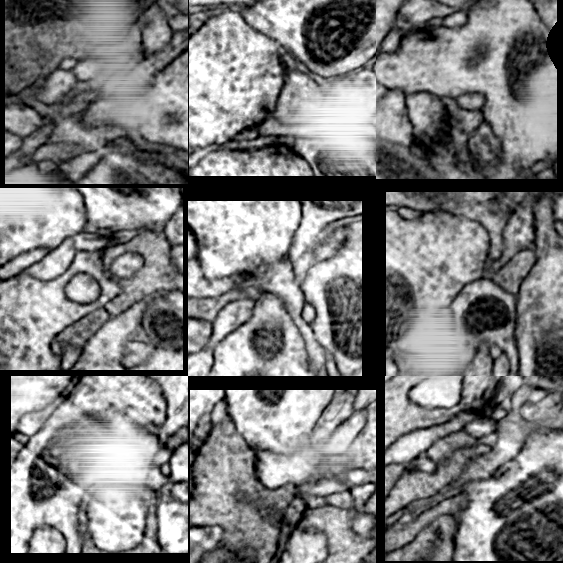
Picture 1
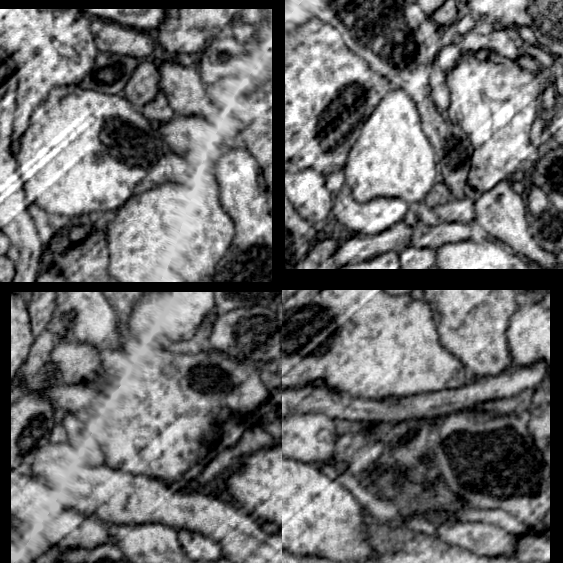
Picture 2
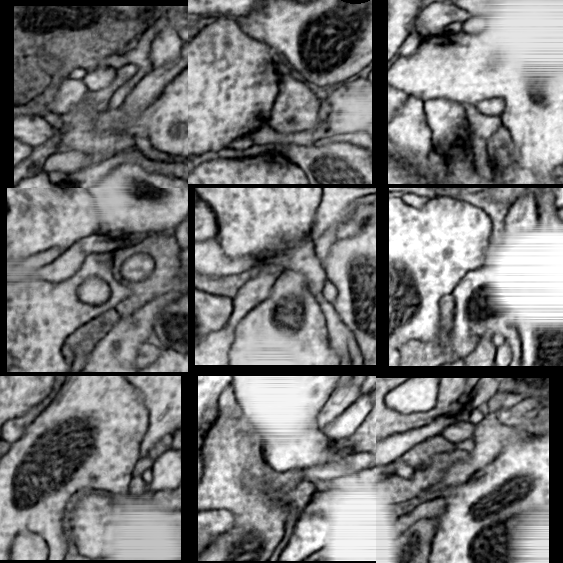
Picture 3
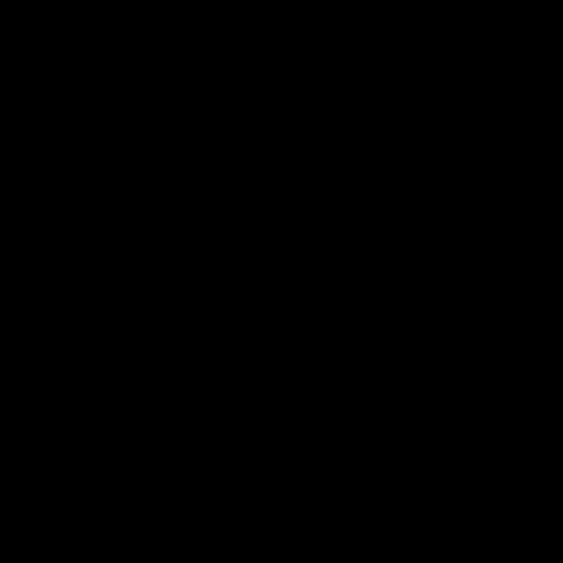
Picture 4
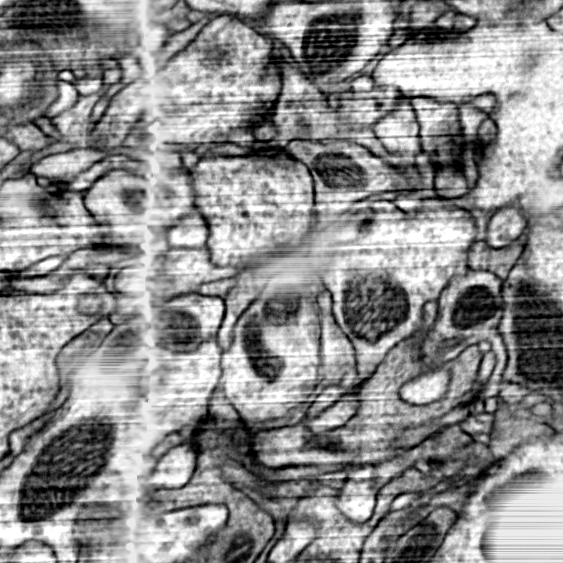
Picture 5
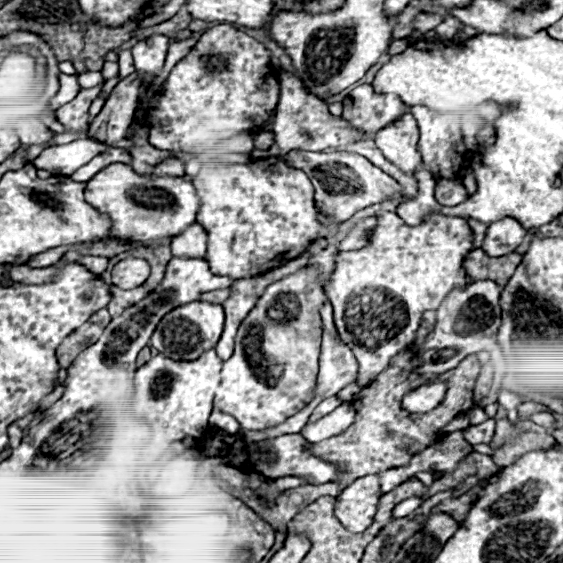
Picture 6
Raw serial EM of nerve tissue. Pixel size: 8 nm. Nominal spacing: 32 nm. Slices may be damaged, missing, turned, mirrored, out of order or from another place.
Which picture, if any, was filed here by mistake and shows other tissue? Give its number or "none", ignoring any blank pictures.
2

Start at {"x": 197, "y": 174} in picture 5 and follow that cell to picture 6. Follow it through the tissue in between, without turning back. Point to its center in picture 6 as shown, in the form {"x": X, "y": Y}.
{"x": 259, "y": 215}

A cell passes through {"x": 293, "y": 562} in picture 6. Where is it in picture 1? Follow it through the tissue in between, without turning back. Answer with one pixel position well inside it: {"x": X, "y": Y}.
{"x": 307, "y": 548}

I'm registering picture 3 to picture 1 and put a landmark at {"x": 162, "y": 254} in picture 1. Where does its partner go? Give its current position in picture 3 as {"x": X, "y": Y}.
{"x": 173, "y": 256}

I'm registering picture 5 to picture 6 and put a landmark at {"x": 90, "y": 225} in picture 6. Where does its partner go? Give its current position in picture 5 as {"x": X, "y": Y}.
{"x": 90, "y": 233}

